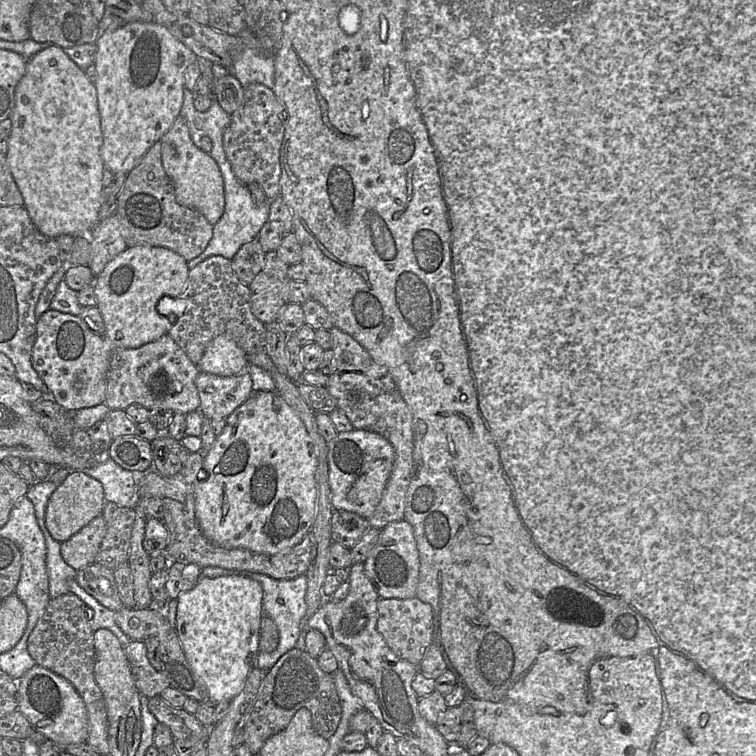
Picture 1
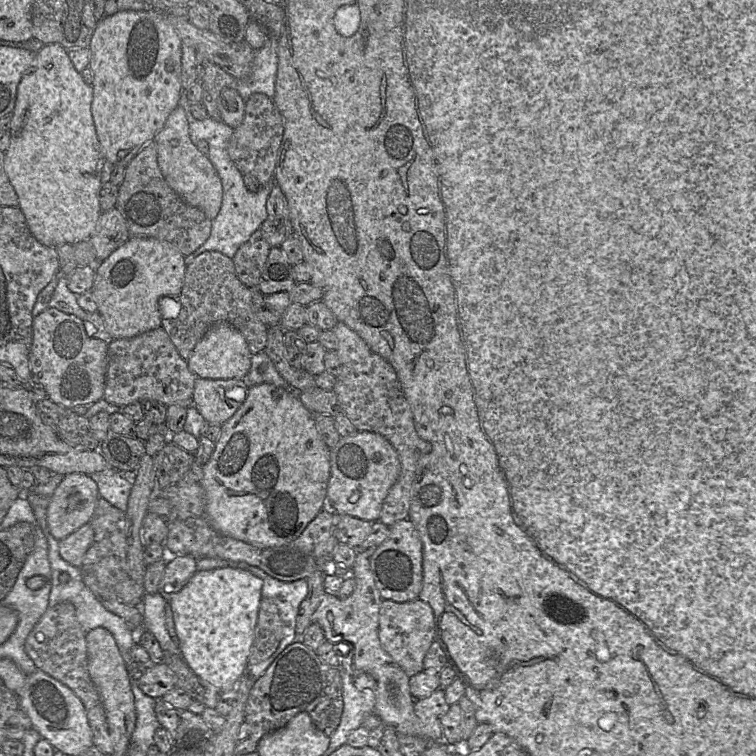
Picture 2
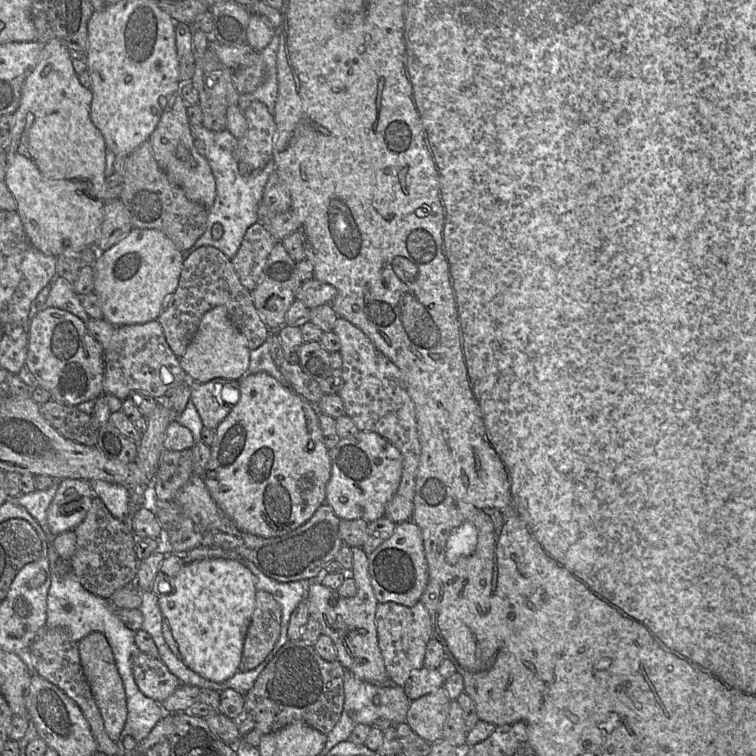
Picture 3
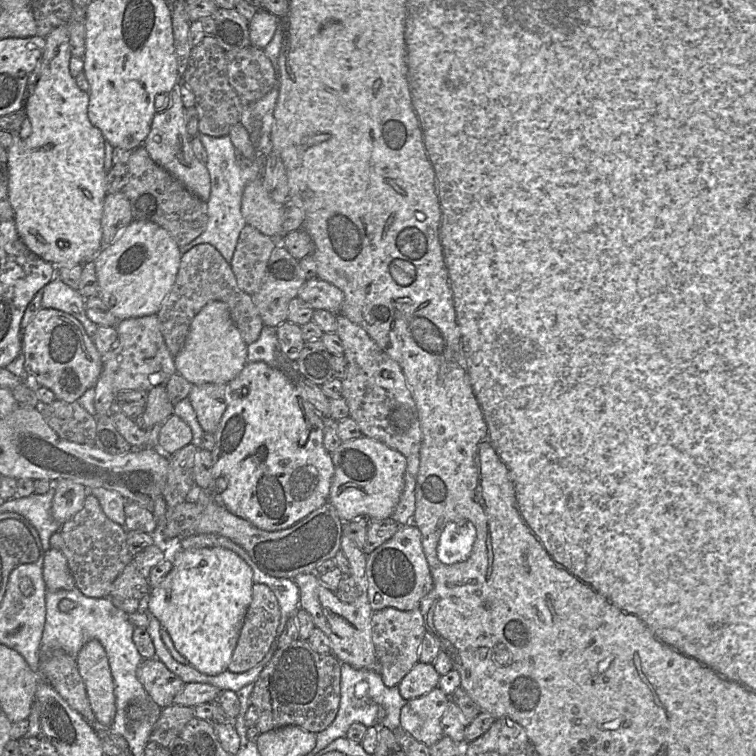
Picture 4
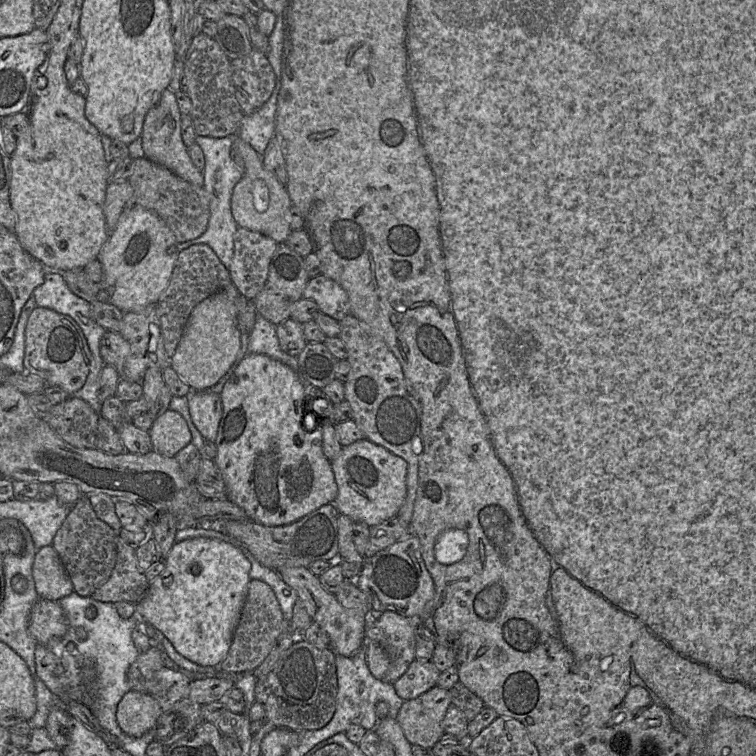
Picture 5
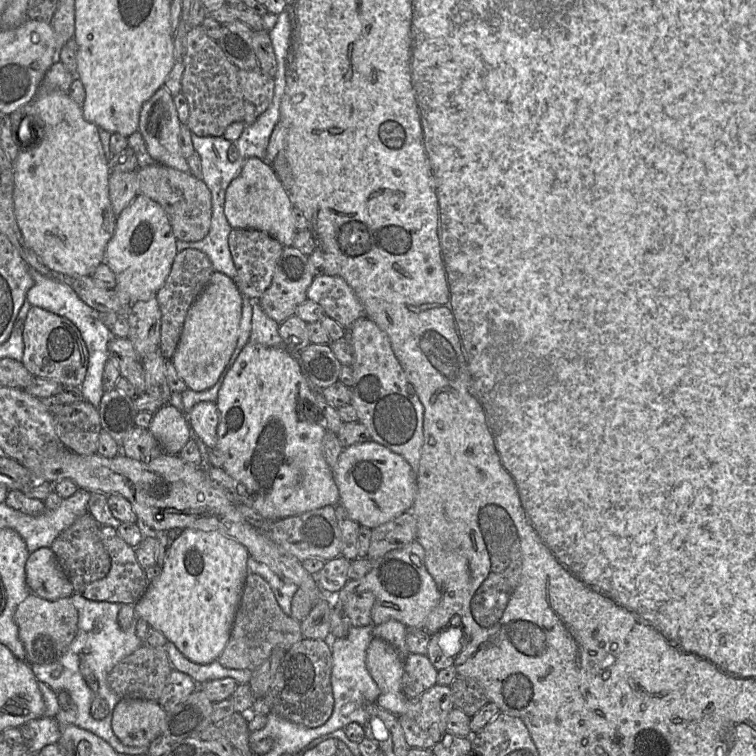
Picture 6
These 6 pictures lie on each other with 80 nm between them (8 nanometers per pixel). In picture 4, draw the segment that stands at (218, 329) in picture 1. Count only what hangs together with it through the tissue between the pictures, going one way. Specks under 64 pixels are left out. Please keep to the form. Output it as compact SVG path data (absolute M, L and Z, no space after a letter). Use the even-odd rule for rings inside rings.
M197 244L181 256L176 280L156 314L165 343L173 357L183 348L193 318L203 306L215 300L228 305L230 316L247 345L259 338L264 323L252 296L238 287L230 263L213 245Z

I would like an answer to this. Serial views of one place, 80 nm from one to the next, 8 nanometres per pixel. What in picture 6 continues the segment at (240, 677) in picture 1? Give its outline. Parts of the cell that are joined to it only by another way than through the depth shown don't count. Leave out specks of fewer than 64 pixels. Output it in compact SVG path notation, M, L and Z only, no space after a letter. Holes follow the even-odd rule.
M184 528L170 547L161 575L149 582L145 593L134 604L136 618L147 621L150 627L160 631L186 658L198 664L218 660L227 645L248 575L250 554L247 548L228 537L218 531Z

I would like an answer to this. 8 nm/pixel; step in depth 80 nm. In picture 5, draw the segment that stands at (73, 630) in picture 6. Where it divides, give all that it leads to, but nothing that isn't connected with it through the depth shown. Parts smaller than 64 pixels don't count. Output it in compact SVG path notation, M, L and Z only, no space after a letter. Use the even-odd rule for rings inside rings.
M37 599L29 617L28 631L37 645L60 639L68 630L68 620L63 608L56 601Z

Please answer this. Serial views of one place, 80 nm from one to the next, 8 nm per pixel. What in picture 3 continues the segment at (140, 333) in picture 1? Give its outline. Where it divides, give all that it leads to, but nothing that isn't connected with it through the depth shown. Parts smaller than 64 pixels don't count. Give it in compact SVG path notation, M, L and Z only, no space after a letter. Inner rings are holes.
M132 228L120 241L99 252L94 263L94 293L100 300L103 318L115 327L157 320L164 302L176 290L182 270L182 252L157 229Z

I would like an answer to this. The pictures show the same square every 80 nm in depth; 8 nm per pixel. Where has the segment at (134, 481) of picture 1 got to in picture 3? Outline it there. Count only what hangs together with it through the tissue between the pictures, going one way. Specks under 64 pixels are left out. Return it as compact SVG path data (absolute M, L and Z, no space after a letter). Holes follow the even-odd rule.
M99 479L89 481L95 496L103 501L115 518L124 522L129 513L128 489L120 484Z

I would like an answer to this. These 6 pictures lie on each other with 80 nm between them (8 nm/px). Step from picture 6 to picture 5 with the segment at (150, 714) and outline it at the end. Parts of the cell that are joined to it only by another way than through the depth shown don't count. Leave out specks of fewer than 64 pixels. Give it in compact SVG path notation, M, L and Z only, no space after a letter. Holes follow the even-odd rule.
M129 691L117 706L116 720L125 734L141 737L154 729L162 713L160 705L150 694Z

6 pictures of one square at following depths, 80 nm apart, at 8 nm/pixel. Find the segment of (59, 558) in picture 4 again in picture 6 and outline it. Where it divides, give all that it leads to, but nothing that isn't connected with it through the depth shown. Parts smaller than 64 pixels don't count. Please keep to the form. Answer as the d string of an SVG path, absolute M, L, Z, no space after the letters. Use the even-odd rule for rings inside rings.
M41 547L29 554L25 575L30 592L40 598L56 601L75 593L51 547Z

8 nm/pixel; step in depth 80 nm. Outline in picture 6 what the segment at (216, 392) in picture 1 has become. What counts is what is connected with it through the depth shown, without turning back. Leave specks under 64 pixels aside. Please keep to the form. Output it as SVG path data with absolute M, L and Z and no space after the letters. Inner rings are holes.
M215 402L197 403L188 413L188 422L207 447L216 448L219 410Z

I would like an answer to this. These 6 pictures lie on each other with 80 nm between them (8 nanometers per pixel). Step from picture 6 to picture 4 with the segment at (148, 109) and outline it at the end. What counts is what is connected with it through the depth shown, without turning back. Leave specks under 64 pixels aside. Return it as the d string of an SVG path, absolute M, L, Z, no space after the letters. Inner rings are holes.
M177 84L168 94L166 109L155 113L143 146L157 165L179 180L192 194L207 202L211 192L210 175L206 165L195 157L192 150L192 138L186 128L185 110L180 97L180 85Z

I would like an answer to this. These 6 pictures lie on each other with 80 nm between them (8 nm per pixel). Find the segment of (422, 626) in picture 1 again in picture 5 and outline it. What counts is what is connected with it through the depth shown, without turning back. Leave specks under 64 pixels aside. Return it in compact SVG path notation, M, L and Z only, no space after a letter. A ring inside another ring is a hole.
M385 611L378 619L369 620L367 642L378 643L390 659L384 681L394 684L416 659L415 632L420 624L420 616L405 617L393 611Z

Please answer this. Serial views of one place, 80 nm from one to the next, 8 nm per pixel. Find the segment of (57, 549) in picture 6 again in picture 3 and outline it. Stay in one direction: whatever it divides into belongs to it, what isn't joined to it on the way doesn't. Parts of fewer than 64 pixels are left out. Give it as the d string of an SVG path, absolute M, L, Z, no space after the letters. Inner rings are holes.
M93 497L85 518L73 531L76 535L76 549L69 567L87 591L110 599L116 590L135 582L140 562L135 552L135 536L123 521L109 512L99 497Z

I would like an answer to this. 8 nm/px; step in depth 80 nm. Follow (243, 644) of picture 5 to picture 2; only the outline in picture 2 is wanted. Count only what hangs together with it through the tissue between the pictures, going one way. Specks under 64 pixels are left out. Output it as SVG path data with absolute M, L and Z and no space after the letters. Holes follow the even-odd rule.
M261 599L253 643L248 656L248 666L269 658L278 648L282 638L282 622L278 607L271 600Z

